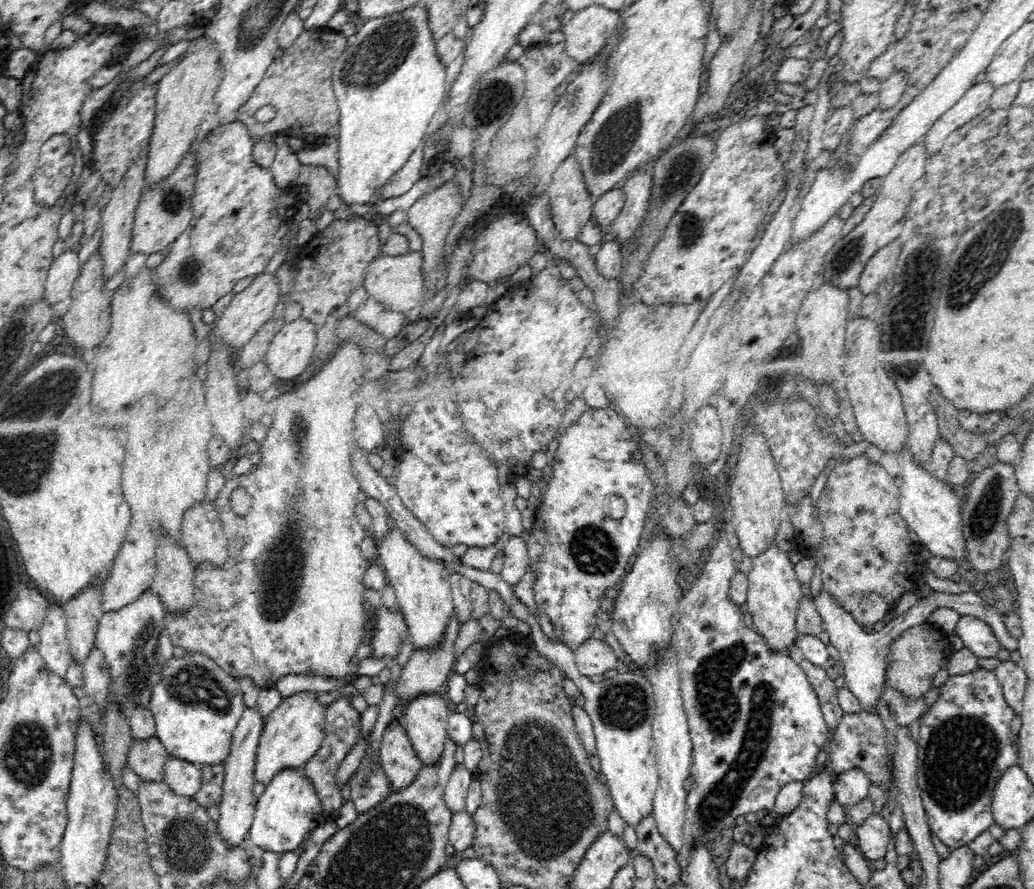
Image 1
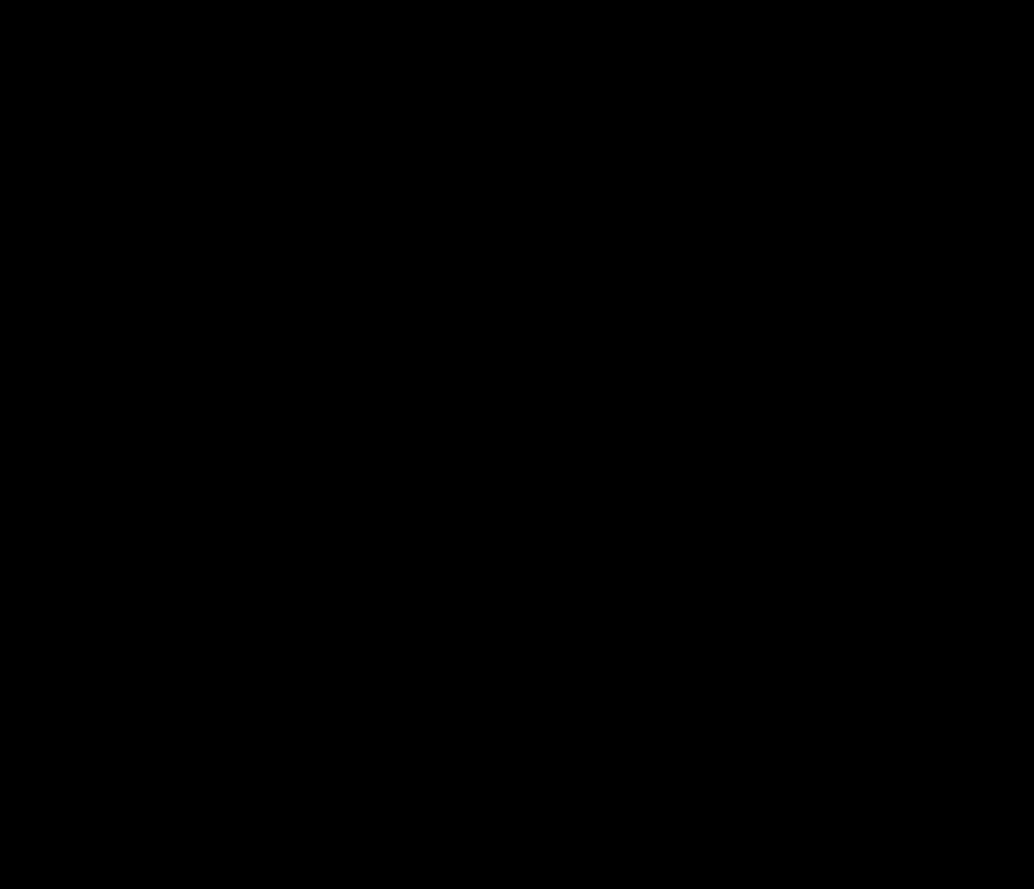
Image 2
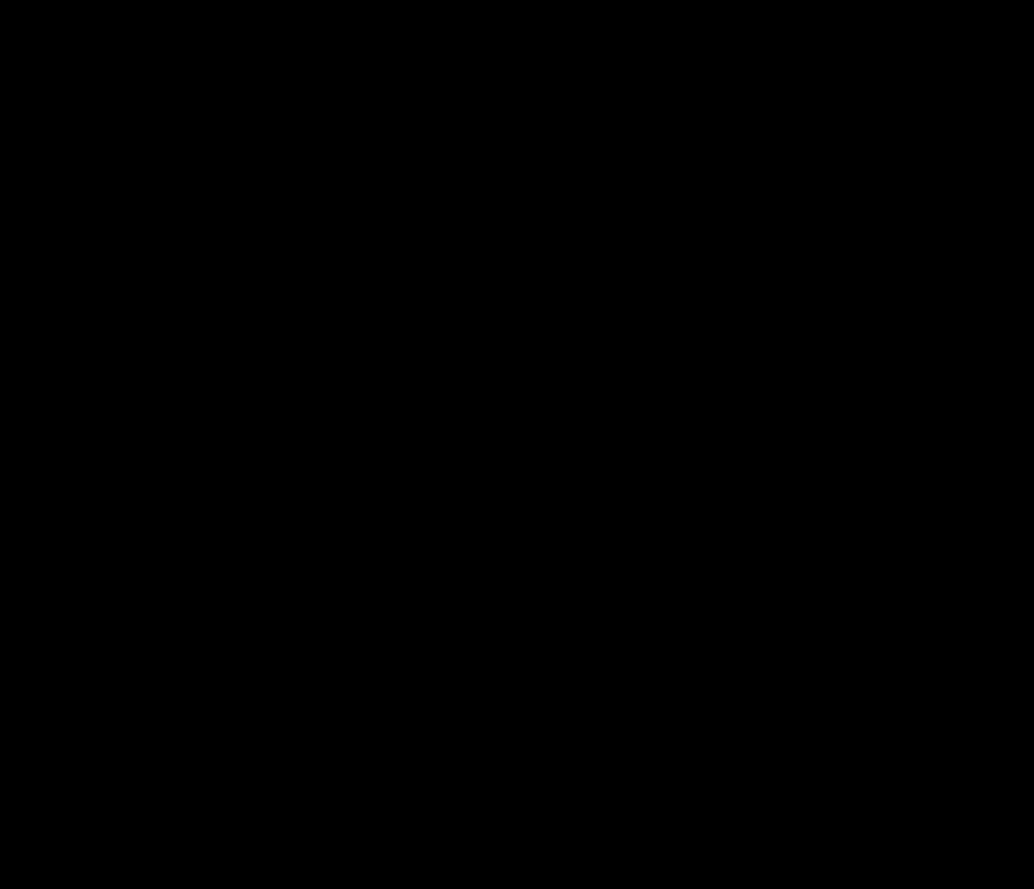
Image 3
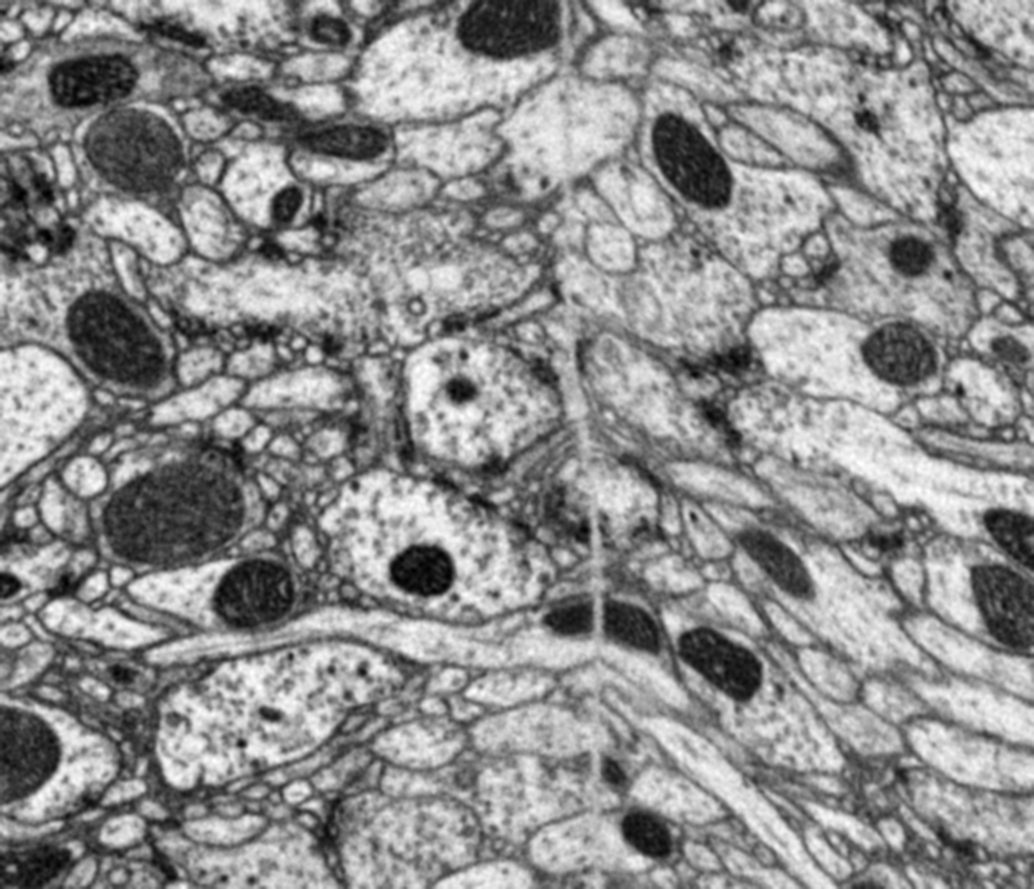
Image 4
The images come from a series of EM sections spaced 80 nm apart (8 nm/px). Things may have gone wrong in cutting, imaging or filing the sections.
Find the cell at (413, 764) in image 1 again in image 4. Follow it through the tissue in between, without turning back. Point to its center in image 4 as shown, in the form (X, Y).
(192, 367)

